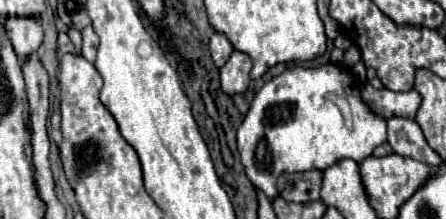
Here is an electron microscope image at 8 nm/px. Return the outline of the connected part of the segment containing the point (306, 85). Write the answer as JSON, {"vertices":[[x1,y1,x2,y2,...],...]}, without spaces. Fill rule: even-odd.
{"vertices":[[323,64,317,68,303,68,303,66,293,66,281,74,281,80,285,86,271,86,271,80,255,94,251,108,243,120,243,124,237,130,237,148,241,154,241,162,245,166,245,172,249,180,253,182,255,188,263,190,271,200,277,196,275,180,283,172,305,172,305,170,325,170,333,166,339,160,351,158,355,162,365,160,367,156,373,154,373,150,387,140,387,122,385,118,377,116,363,100,359,86,355,78,339,64],[335,98,345,98,351,104,353,112,353,124,345,122,345,116,341,108,335,104]]}

